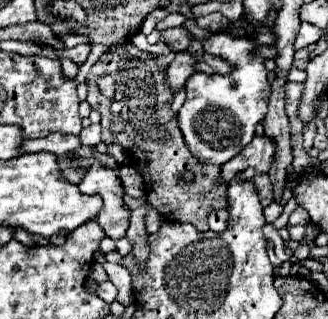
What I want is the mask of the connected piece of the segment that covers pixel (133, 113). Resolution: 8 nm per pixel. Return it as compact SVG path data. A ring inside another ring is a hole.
M142 52L140 56L126 60L126 66L122 66L122 70L116 72L116 76L120 74L120 78L124 82L122 82L122 86L118 86L114 100L124 102L118 118L122 118L126 122L126 126L114 138L114 134L108 130L114 116L110 112L108 100L104 100L104 96L98 90L98 78L104 74L112 74L112 72L108 72L108 64L110 64L110 60L100 58L92 66L92 70L88 74L88 98L86 98L88 104L92 106L92 110L98 110L102 116L102 140L104 142L120 142L130 152L130 156L134 160L138 160L138 170L146 180L148 202L152 204L154 210L158 210L158 214L164 220L190 222L196 226L196 230L206 232L208 230L206 218L210 216L210 212L226 206L226 198L224 198L226 186L222 186L222 176L220 176L222 170L218 166L204 164L190 154L190 150L184 142L184 136L178 128L176 114L170 108L174 92L166 84L166 68L160 68L152 54ZM184 172L192 172L194 180L186 182Z

